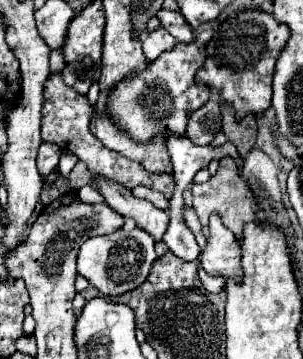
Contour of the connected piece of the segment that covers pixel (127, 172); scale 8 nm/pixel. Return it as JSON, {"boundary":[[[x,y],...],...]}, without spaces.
{"boundary":[[[50,74],[48,80],[44,82],[44,104],[42,104],[42,140],[60,146],[60,150],[64,152],[74,152],[78,154],[78,158],[88,166],[88,170],[92,174],[104,176],[104,178],[112,178],[124,186],[148,186],[152,190],[162,192],[166,198],[170,198],[174,194],[174,180],[172,174],[150,174],[142,168],[142,164],[128,160],[124,156],[120,156],[118,152],[108,150],[104,144],[100,144],[100,140],[96,140],[96,136],[90,132],[88,124],[90,124],[90,116],[92,116],[94,108],[88,104],[86,96],[80,96],[74,88],[68,88],[62,82],[62,74]]]}

